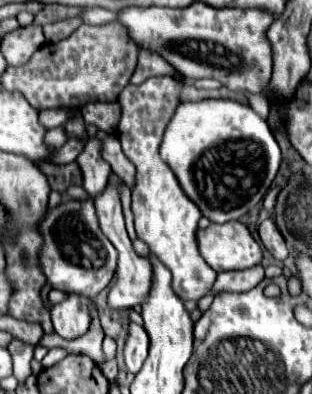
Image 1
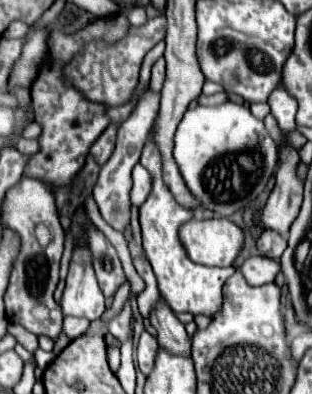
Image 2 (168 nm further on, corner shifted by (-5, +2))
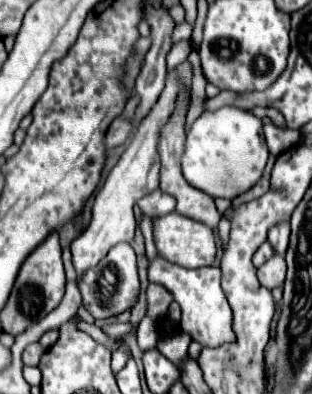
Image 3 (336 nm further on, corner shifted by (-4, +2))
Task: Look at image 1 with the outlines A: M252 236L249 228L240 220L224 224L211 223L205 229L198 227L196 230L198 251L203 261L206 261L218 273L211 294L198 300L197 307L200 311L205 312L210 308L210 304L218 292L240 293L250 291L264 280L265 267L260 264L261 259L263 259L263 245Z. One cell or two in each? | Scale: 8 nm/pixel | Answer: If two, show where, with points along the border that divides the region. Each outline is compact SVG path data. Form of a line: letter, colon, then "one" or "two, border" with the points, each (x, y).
A: two, border (259, 264), (253, 264), (243, 269), (222, 270), (218, 273)

